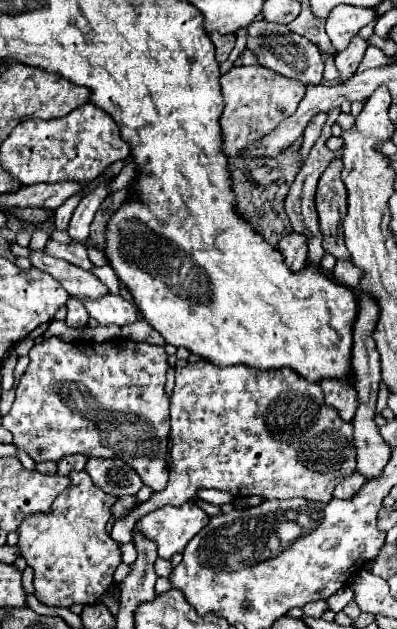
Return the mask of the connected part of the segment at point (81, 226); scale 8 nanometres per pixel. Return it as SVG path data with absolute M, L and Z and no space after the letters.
M106 178L102 180L92 192L88 192L80 204L76 206L74 214L72 214L72 220L70 220L70 228L68 228L68 234L74 238L74 242L82 242L84 238L88 238L88 228L94 220L94 214L98 210L98 206L102 204L102 200L110 194L110 180L112 178Z

